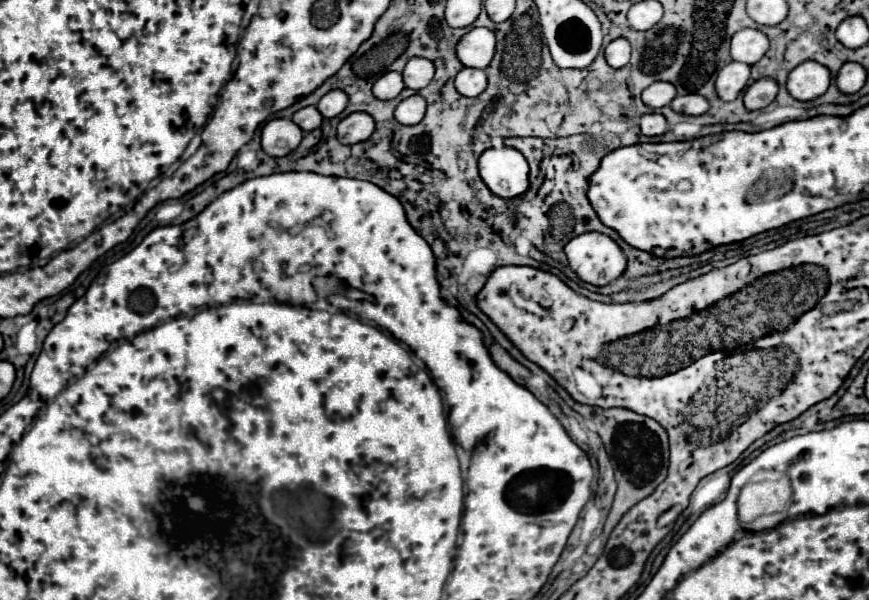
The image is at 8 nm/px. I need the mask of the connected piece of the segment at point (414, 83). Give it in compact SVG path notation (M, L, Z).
M411 58L403 70L403 82L407 88L421 90L433 80L433 64L427 58Z

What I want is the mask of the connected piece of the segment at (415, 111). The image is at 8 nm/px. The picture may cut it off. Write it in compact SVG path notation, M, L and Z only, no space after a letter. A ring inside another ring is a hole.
M415 94L415 96L405 98L395 108L395 118L397 118L397 122L401 122L405 126L413 126L413 124L419 124L423 120L425 110L427 110L427 102L423 100L423 96Z

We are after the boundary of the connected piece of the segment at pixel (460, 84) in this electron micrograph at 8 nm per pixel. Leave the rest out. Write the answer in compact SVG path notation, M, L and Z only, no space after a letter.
M463 68L455 78L455 88L463 96L479 96L487 86L487 78L483 70Z

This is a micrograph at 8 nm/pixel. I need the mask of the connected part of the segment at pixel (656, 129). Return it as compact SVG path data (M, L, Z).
M651 112L651 114L643 114L641 118L639 118L639 126L641 126L641 132L645 134L645 136L661 136L661 134L665 134L667 132L667 120L665 120L665 116L661 116L661 114L655 114L655 112Z

